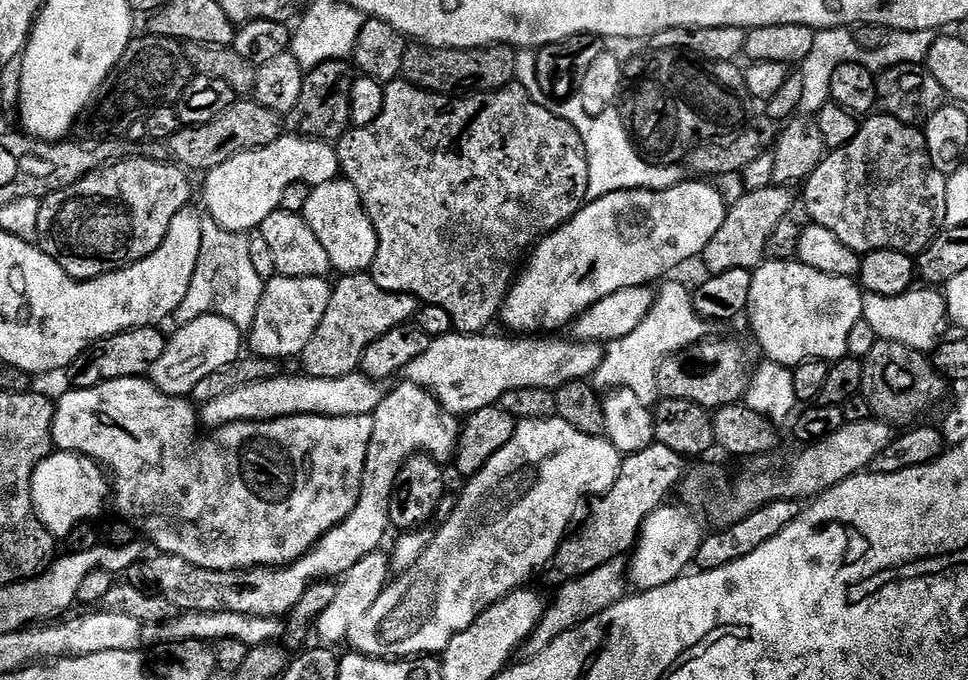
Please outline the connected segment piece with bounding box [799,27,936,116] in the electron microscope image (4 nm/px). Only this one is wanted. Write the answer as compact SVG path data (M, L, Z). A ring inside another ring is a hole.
M847 28L819 29L814 38L813 47L800 65L800 75L803 78L802 100L799 111L814 116L824 104L829 103L830 78L838 65L846 62L856 62L873 72L881 72L894 65L919 64L928 57L930 46L933 45L936 34L930 31L889 31L886 41L877 49L865 50L854 41L852 31Z

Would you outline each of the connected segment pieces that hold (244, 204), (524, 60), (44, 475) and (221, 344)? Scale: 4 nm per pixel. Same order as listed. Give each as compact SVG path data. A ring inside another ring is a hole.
M281 135L280 139L261 148L250 148L247 152L238 152L221 162L217 168L208 169L204 180L203 211L231 232L248 234L248 231L259 229L260 223L280 207L280 192L290 186L290 182L302 182L309 186L325 184L341 175L340 159L335 147L327 140L310 140L307 136Z
M519 49L515 58L515 74L517 83L530 94L530 98L550 108L564 120L571 122L582 138L583 148L587 154L587 194L585 199L597 200L606 194L621 192L624 189L654 189L664 191L670 186L682 184L688 178L687 169L680 164L657 164L642 156L633 142L620 116L617 107L606 106L599 109L597 115L586 112L585 101L578 96L565 100L553 101L537 82L536 52L533 49Z
M53 451L32 475L32 506L36 509L36 517L57 538L71 537L77 525L95 521L107 500L109 503L110 484L105 469L79 452Z
M199 316L175 330L173 336L167 337L162 358L154 362L150 373L152 383L166 394L187 397L206 374L214 374L214 370L222 370L222 366L230 366L230 362L241 359L242 329L226 318Z

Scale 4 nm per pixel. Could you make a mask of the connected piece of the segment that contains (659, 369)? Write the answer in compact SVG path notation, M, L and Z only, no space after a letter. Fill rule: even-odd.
M705 338L699 344L691 344L689 348L664 356L656 367L656 390L661 397L686 399L707 410L743 401L749 379L747 350L740 344L731 344L728 340Z

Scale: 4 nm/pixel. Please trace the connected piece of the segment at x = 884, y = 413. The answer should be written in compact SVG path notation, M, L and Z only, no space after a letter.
M877 339L868 356L863 357L863 372L859 387L868 400L871 411L885 422L912 420L920 416L931 404L940 400L946 381L923 352L913 352L904 344Z

